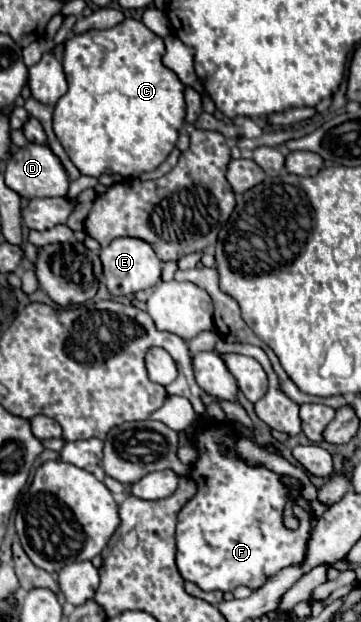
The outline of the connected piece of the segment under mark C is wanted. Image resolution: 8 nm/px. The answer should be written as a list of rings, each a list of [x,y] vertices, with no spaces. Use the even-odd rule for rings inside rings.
[[[126,18],[122,20],[118,26],[110,28],[110,30],[90,30],[88,34],[78,34],[78,36],[72,36],[66,40],[64,44],[64,58],[62,58],[62,66],[64,66],[64,74],[66,74],[66,82],[68,82],[68,92],[56,102],[54,106],[54,132],[60,140],[60,144],[64,146],[66,154],[70,156],[70,160],[76,164],[76,168],[82,172],[82,174],[88,174],[88,176],[94,176],[94,178],[100,178],[102,174],[120,174],[124,178],[138,178],[142,172],[150,172],[154,168],[158,168],[166,158],[168,154],[172,152],[172,148],[176,146],[176,138],[178,138],[178,130],[182,128],[184,124],[184,84],[180,82],[180,78],[176,76],[176,72],[172,72],[170,68],[166,68],[162,64],[162,56],[164,56],[164,42],[160,36],[156,36],[150,28],[146,28],[142,22],[134,20],[134,18]],[[102,34],[108,42],[112,42],[116,48],[106,52],[104,48],[104,42],[102,40]]]

